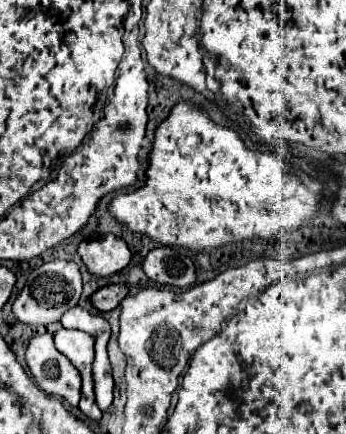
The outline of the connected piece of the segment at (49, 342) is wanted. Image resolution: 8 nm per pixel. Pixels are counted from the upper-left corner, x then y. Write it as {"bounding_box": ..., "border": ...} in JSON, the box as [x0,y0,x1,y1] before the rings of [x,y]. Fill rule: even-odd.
{"bounding_box":[25,333,81,407],"border":[[[43,333],[29,341],[25,353],[27,367],[35,383],[51,395],[63,397],[71,407],[77,407],[81,397],[81,377],[79,371],[63,357],[55,345],[53,335]]]}

